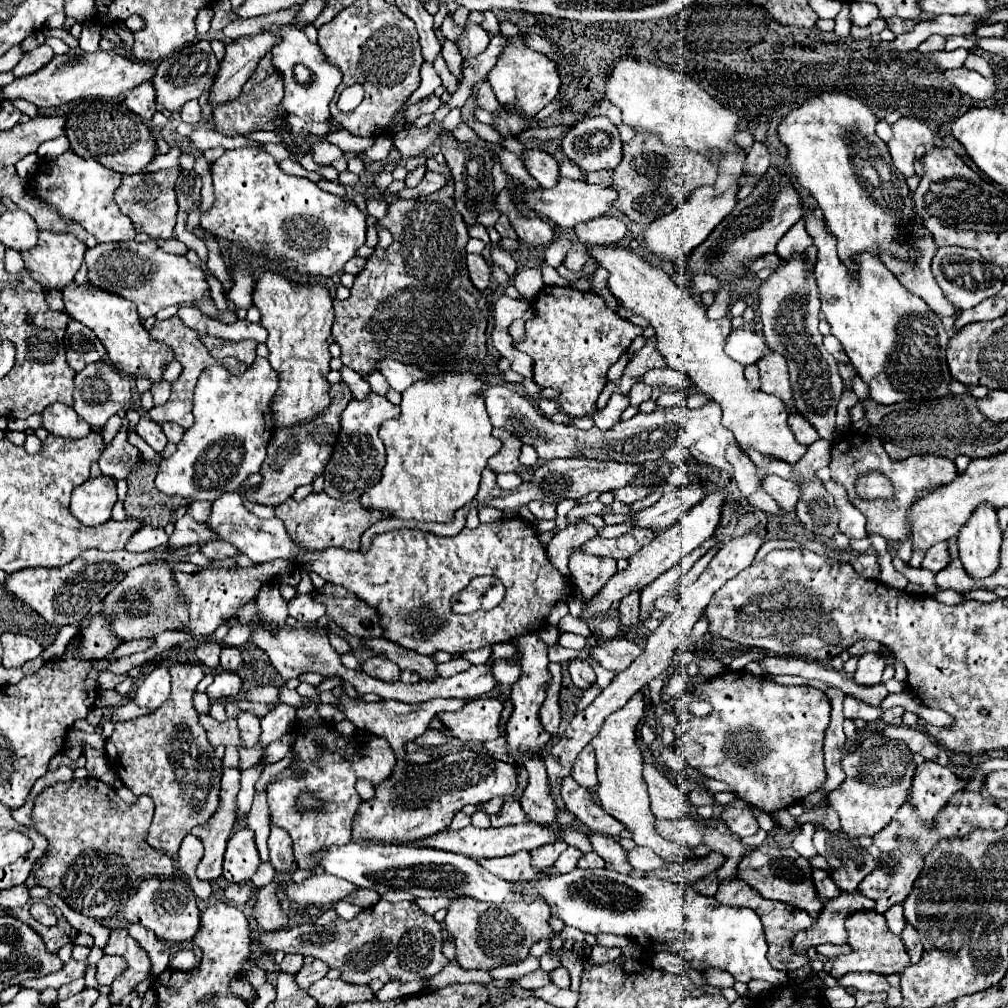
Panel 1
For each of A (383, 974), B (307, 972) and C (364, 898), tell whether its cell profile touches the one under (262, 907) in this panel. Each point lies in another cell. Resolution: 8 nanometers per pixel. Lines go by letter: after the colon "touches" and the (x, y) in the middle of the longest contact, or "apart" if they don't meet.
A: touches (277, 930)
B: apart
C: apart

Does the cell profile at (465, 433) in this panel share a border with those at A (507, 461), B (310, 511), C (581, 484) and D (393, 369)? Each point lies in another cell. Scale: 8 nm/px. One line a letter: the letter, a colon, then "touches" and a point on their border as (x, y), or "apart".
A: touches (498, 450)
B: touches (371, 507)
C: touches (479, 482)
D: touches (413, 382)

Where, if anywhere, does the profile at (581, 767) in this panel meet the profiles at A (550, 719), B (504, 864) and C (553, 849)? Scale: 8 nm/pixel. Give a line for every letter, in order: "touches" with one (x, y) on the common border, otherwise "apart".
A: apart
B: apart
C: apart

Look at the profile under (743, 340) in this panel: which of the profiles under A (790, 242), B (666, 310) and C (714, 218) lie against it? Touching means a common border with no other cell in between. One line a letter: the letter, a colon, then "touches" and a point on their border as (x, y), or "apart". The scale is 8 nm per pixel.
A: apart
B: touches (728, 354)
C: apart

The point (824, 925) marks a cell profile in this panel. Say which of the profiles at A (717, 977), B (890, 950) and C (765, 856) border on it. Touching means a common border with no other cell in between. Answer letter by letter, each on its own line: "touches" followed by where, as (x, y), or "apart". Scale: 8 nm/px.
A: apart
B: touches (849, 916)
C: touches (819, 910)

